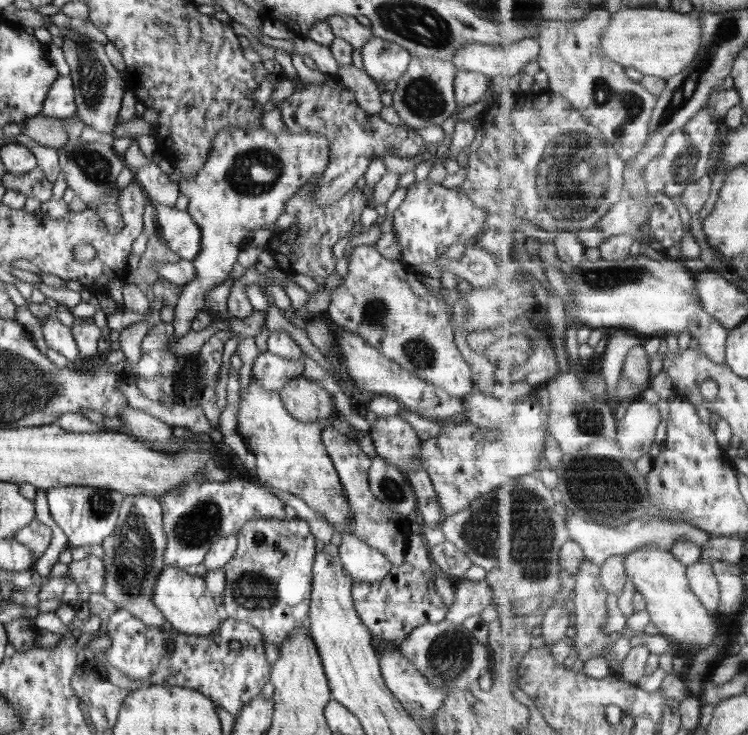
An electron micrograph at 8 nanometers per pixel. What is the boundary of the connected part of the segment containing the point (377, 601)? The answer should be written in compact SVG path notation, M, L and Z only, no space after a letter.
M405 562L400 566L393 565L390 572L381 581L371 583L354 581L351 588L353 605L364 626L369 628L373 637L402 642L418 626L445 620L449 606L442 601L442 596L436 591L434 580L434 575L430 571L424 572Z

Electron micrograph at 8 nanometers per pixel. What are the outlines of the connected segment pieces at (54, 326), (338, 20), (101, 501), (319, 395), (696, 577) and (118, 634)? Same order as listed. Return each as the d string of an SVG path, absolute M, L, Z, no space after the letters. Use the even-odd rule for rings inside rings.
M53 314L41 323L45 342L52 350L66 356L71 362L79 359L80 351L70 327L60 323Z
M335 14L326 20L335 36L346 40L354 49L361 49L373 37L371 26L361 18Z
M56 486L47 489L45 494L50 514L58 528L66 535L70 549L102 545L106 538L113 535L124 499L122 493L87 486Z
M304 376L289 379L279 396L290 416L302 423L323 422L338 414L332 404L332 395Z
M704 561L689 565L689 577L694 590L700 595L704 604L712 612L720 614L723 590L715 566Z
M126 609L114 611L107 622L108 636L112 640L110 648L105 651L106 662L109 667L118 669L123 676L133 680L149 677L154 683L168 686L182 686L201 692L216 706L224 708L230 715L237 717L243 706L262 692L264 685L270 680L271 664L266 661L262 633L250 623L237 621L230 617L224 619L218 627L218 634L196 636L165 631L159 628L148 627L133 613ZM173 642L173 651L167 653L165 644Z

